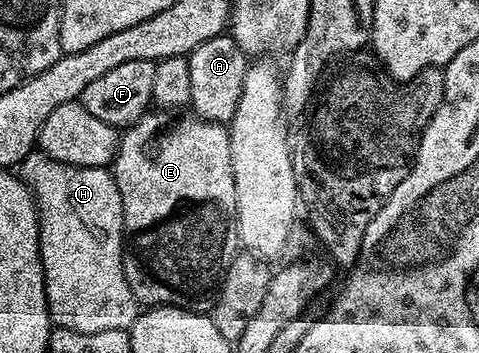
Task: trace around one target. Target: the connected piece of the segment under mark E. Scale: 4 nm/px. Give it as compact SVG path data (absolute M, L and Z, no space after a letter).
M149 110L145 112L144 115L136 121L136 123L130 124L127 128L123 129L122 135L119 137L116 145L116 155L110 165L110 171L113 178L116 179L118 194L122 194L122 214L124 215L124 273L126 274L126 282L130 286L130 290L134 295L136 295L137 301L139 301L141 305L163 306L166 308L184 308L187 310L187 312L208 314L211 313L212 307L214 307L216 304L216 297L220 294L220 281L223 280L233 256L237 255L238 252L238 237L236 235L236 195L234 194L232 159L230 158L230 138L228 137L228 129L223 124L211 124L209 120L202 120L195 114L187 114L188 116L180 115L184 114L172 115L164 110Z

